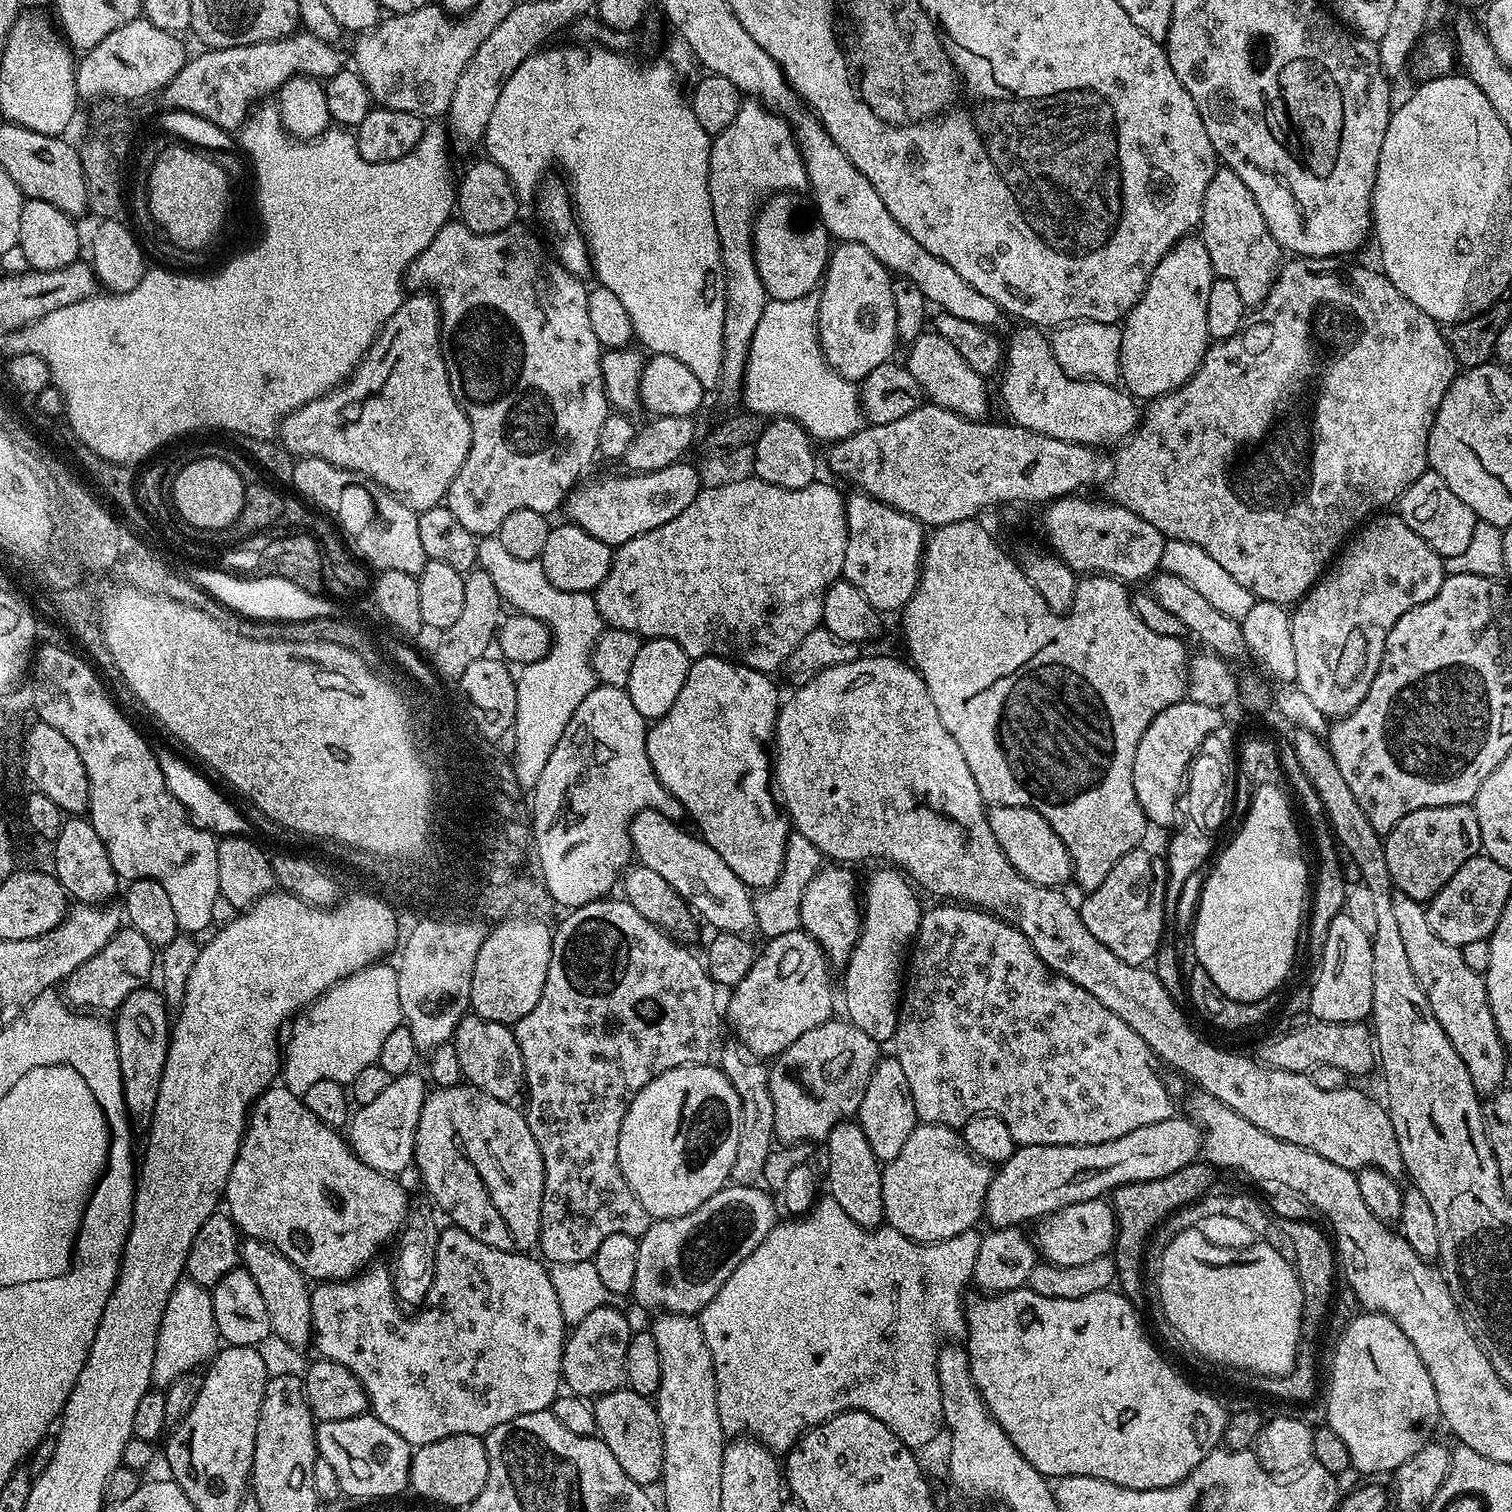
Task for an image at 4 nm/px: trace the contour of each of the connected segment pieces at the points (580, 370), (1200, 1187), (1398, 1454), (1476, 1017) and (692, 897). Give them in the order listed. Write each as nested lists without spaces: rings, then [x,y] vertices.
[[[449,222],[440,227],[438,234],[434,234],[434,242],[430,242],[430,246],[426,246],[409,262],[406,273],[407,287],[427,290],[436,297],[436,307],[440,310],[440,349],[446,362],[452,393],[470,422],[472,435],[466,460],[448,486],[446,507],[477,538],[496,536],[502,526],[502,518],[506,518],[506,514],[514,514],[514,510],[538,510],[552,514],[580,478],[580,471],[591,462],[592,455],[597,455],[598,430],[602,430],[602,422],[606,422],[610,411],[600,369],[602,349],[594,330],[590,330],[590,314],[586,311],[589,289],[584,288],[585,281],[581,277],[570,274],[561,266],[560,261],[546,247],[545,241],[537,236],[523,222],[511,224],[494,234],[474,234],[474,230],[465,224]]]
[[[1193,1162],[1166,1174],[1166,1178],[1154,1178],[1146,1182],[1123,1184],[1111,1193],[1110,1203],[1118,1213],[1118,1227],[1114,1259],[1116,1261],[1116,1284],[1119,1291],[1134,1305],[1143,1305],[1144,1300],[1144,1251],[1148,1240],[1153,1239],[1155,1230],[1168,1216],[1173,1216],[1180,1208],[1201,1200],[1209,1195],[1216,1184],[1217,1169],[1207,1162]]]
[[[1361,1311],[1335,1343],[1336,1353],[1332,1356],[1332,1385],[1328,1388],[1327,1427],[1331,1428],[1334,1434],[1345,1443],[1346,1450],[1349,1451],[1351,1467],[1355,1468],[1357,1472],[1361,1474],[1367,1474],[1367,1472],[1395,1473],[1396,1468],[1402,1466],[1402,1462],[1409,1460],[1418,1449],[1424,1447],[1426,1443],[1424,1432],[1431,1430],[1432,1423],[1437,1423],[1440,1407],[1438,1406],[1438,1394],[1434,1394],[1434,1382],[1430,1382],[1430,1374],[1426,1374],[1426,1366],[1422,1366],[1422,1358],[1418,1358],[1418,1350],[1414,1350],[1414,1342],[1410,1342],[1410,1338],[1406,1338],[1406,1334],[1402,1334],[1402,1330],[1398,1330],[1398,1326],[1393,1320],[1386,1318],[1381,1312]]]
[[[1393,891],[1392,905],[1402,943],[1410,958],[1410,967],[1414,969],[1414,978],[1418,978],[1426,998],[1430,998],[1430,1010],[1434,1010],[1438,1026],[1446,1030],[1450,1046],[1454,1046],[1454,1050],[1458,1050],[1458,1058],[1466,1062],[1466,1070],[1470,1070],[1477,1093],[1495,1093],[1505,1083],[1506,1053],[1496,1030],[1483,975],[1466,966],[1466,960],[1457,945],[1442,942],[1442,938],[1430,930],[1428,914],[1421,901]]]
[[[653,806],[643,808],[636,817],[632,819],[632,851],[635,859],[641,865],[654,874],[659,874],[661,878],[666,878],[671,888],[689,907],[699,916],[699,914],[717,931],[738,933],[740,935],[749,935],[756,928],[755,912],[753,906],[753,897],[747,885],[744,885],[730,866],[722,861],[722,856],[718,854],[704,840],[697,835],[692,835],[678,828],[668,816],[660,813],[659,807]]]

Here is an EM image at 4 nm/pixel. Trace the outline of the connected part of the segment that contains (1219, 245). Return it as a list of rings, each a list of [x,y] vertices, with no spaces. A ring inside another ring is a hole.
[[[1220,166],[1210,178],[1202,198],[1198,236],[1210,254],[1213,273],[1234,282],[1245,306],[1263,305],[1281,267],[1282,249],[1268,232],[1262,210],[1258,210],[1258,202],[1254,202],[1250,190],[1246,190],[1242,178],[1238,178],[1234,170]]]

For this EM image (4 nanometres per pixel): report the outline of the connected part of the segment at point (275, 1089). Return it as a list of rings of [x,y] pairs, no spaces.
[[[273,1086],[266,1089],[250,1109],[248,1126],[244,1129],[244,1141],[240,1143],[238,1158],[234,1158],[234,1166],[228,1175],[222,1200],[225,1205],[228,1203],[226,1205],[226,1211],[245,1237],[261,1240],[263,1244],[268,1244],[270,1247],[278,1249],[286,1259],[294,1262],[296,1269],[309,1281],[327,1282],[330,1280],[347,1280],[357,1275],[361,1270],[369,1267],[377,1259],[376,1251],[392,1235],[393,1239],[401,1231],[402,1225],[409,1215],[408,1196],[404,1193],[403,1186],[396,1180],[399,1179],[374,1170],[370,1166],[366,1166],[366,1162],[358,1159],[356,1153],[352,1151],[352,1145],[348,1143],[347,1139],[337,1129],[326,1126],[326,1122],[322,1122],[314,1114],[310,1114],[310,1110],[297,1093],[291,1092],[290,1089],[283,1086]]]

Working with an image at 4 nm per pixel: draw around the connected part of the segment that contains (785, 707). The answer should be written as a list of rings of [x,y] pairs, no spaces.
[[[861,654],[856,660],[842,662],[840,666],[830,666],[826,670],[809,675],[805,680],[808,681],[789,700],[785,699],[781,703],[776,714],[774,745],[776,744],[777,752],[774,752],[774,792],[789,821],[794,825],[795,831],[805,835],[817,847],[824,858],[829,861],[830,859],[884,860],[880,862],[891,862],[897,869],[907,873],[917,885],[922,884],[930,892],[953,892],[956,895],[953,897],[956,898],[973,896],[977,900],[973,900],[977,905],[983,906],[988,910],[1009,908],[1012,911],[1013,917],[1011,916],[1011,919],[1014,921],[1015,927],[1019,928],[1022,935],[1031,942],[1032,949],[1036,951],[1038,958],[1042,958],[1042,962],[1046,967],[1051,968],[1053,972],[1057,972],[1060,976],[1065,976],[1070,982],[1082,986],[1082,990],[1094,994],[1094,998],[1098,998],[1098,1002],[1102,1002],[1102,1006],[1106,1006],[1106,1010],[1114,1010],[1114,1014],[1118,1014],[1118,1018],[1122,1018],[1122,1022],[1126,1022],[1126,1026],[1130,1026],[1130,1030],[1134,1030],[1134,1034],[1138,1034],[1143,1038],[1146,1046],[1159,1059],[1161,1056],[1166,1063],[1185,1072],[1190,1079],[1198,1084],[1196,1086],[1199,1089],[1209,1092],[1216,1100],[1225,1104],[1230,1110],[1237,1112],[1242,1118],[1246,1118],[1248,1122],[1254,1122],[1254,1126],[1258,1126],[1258,1130],[1266,1130],[1266,1134],[1270,1134],[1282,1142],[1290,1142],[1294,1146],[1308,1148],[1314,1154],[1322,1154],[1322,1158],[1327,1158],[1329,1162],[1334,1162],[1334,1166],[1342,1166],[1353,1170],[1373,1167],[1384,1171],[1386,1175],[1393,1178],[1400,1178],[1400,1176],[1403,1177],[1405,1175],[1402,1154],[1398,1150],[1398,1138],[1394,1134],[1394,1126],[1388,1117],[1388,1109],[1383,1103],[1375,1104],[1366,1093],[1359,1092],[1355,1086],[1349,1086],[1342,1090],[1322,1090],[1320,1087],[1314,1086],[1311,1075],[1269,1068],[1267,1064],[1259,1059],[1253,1058],[1251,1060],[1248,1056],[1239,1056],[1236,1052],[1227,1052],[1224,1048],[1215,1048],[1208,1040],[1200,1040],[1199,1034],[1188,1025],[1187,1018],[1180,1013],[1181,1005],[1169,994],[1166,986],[1162,986],[1162,982],[1151,967],[1122,962],[1122,958],[1118,958],[1118,954],[1106,950],[1106,946],[1102,946],[1102,942],[1098,942],[1098,938],[1094,938],[1094,934],[1090,934],[1090,930],[1086,930],[1077,905],[1075,903],[1068,904],[1067,898],[1060,893],[1063,891],[1056,888],[1041,888],[1039,884],[1030,882],[1026,877],[1019,876],[1016,873],[1014,866],[1006,858],[1006,854],[1002,854],[1002,850],[994,838],[994,830],[990,830],[986,801],[974,782],[974,774],[970,774],[970,766],[966,766],[965,756],[962,755],[958,742],[954,742],[950,730],[946,730],[946,726],[942,726],[942,718],[938,714],[938,706],[934,706],[934,698],[930,698],[930,690],[926,686],[926,682],[921,678],[920,673],[912,667],[911,663],[904,661],[903,664],[902,661],[895,660],[892,656]]]

